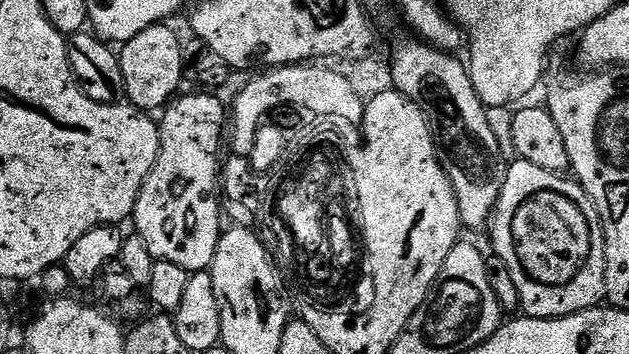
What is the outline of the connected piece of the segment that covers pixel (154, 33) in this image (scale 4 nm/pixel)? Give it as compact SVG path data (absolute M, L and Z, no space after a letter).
M166 23L150 25L140 35L136 35L131 41L125 42L118 53L118 62L120 71L124 77L124 91L126 92L125 100L131 105L135 105L143 111L161 110L170 104L172 98L179 92L178 84L184 81L184 45L178 42L176 34L170 30L171 26Z

